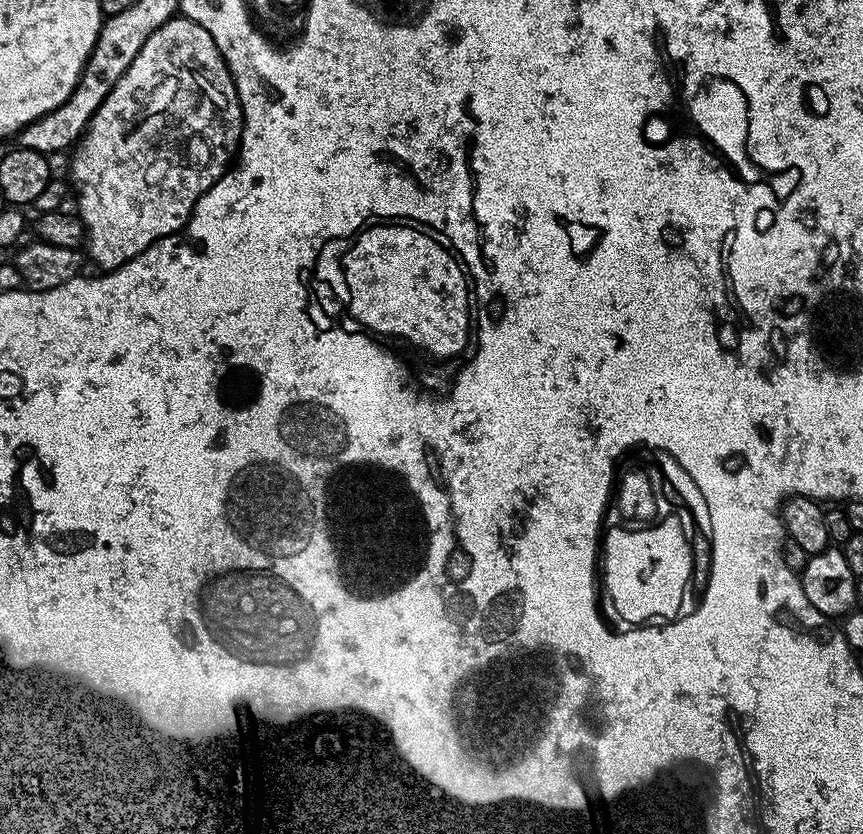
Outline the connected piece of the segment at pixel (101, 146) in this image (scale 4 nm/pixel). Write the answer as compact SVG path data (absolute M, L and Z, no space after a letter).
M177 14L162 26L158 26L158 30L154 30L154 34L150 34L150 38L146 38L146 46L142 46L142 50L138 50L138 58L134 58L134 62L130 62L130 70L126 70L126 74L122 74L122 78L118 78L114 90L110 90L110 94L106 94L106 102L102 102L102 106L94 114L94 118L88 126L88 131L84 133L75 151L71 153L71 156L73 155L72 180L76 183L77 206L75 205L75 207L78 209L80 220L84 223L86 252L91 263L93 260L100 267L97 269L100 270L120 268L126 262L140 256L154 242L167 236L173 236L175 232L180 232L185 228L198 198L202 198L202 194L206 194L210 190L210 186L214 186L214 182L221 180L233 163L240 147L240 135L243 129L244 111L240 105L238 90L232 81L227 62L222 58L218 46L214 46L214 38L210 38L210 34L206 34L206 30L202 30L202 26L198 26L198 22L188 19L183 14Z

